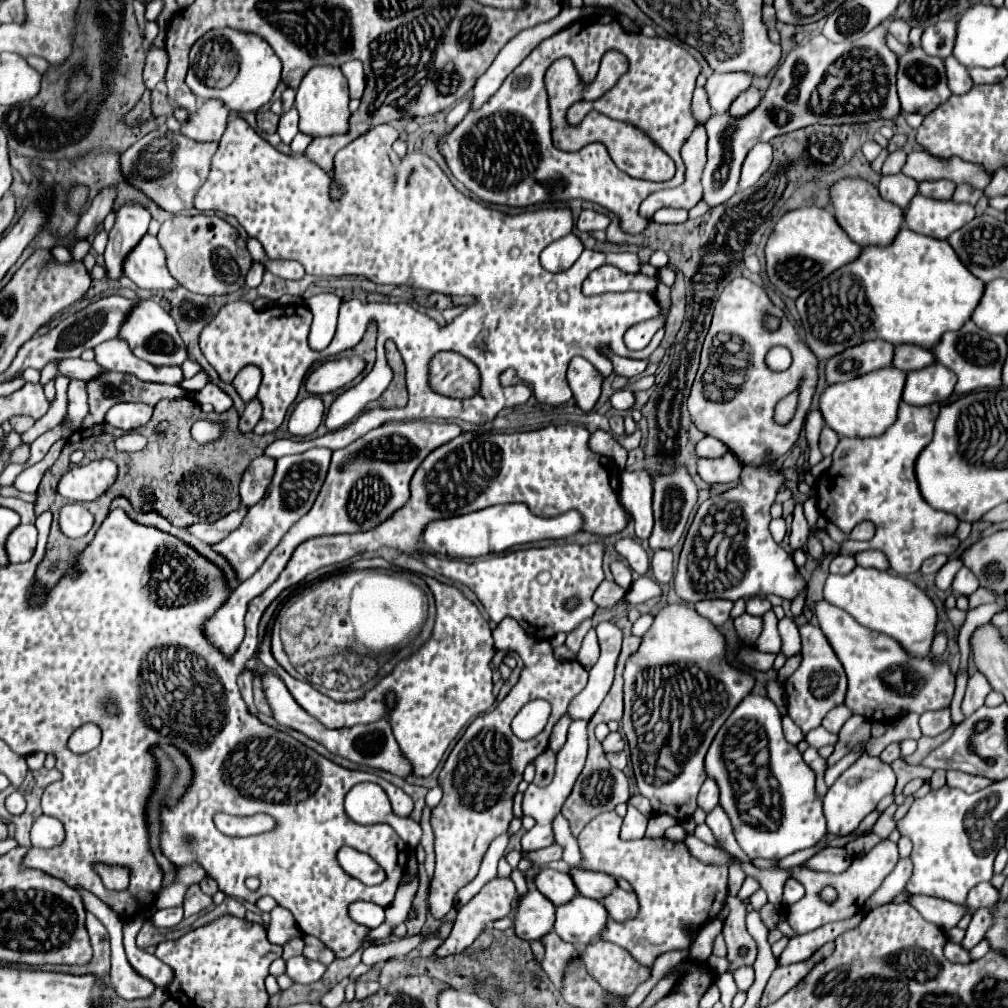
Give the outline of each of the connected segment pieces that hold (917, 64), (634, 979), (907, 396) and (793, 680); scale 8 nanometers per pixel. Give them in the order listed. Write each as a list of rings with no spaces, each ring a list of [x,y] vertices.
[[[912,47],[912,49],[908,49],[904,55],[898,57],[896,89],[898,89],[900,109],[902,109],[904,113],[920,113],[920,115],[928,115],[928,113],[934,111],[938,105],[946,103],[948,97],[952,95],[950,89],[948,89],[948,83],[946,83],[942,59],[926,55],[920,47]]]
[[[592,943],[582,951],[582,961],[590,975],[606,989],[620,997],[630,997],[634,989],[650,977],[650,969],[640,967],[622,947],[612,943]]]
[[[932,363],[932,367],[916,369],[906,375],[906,385],[902,399],[912,405],[944,403],[956,385],[956,375],[942,363]]]
[[[806,623],[798,627],[802,639],[804,639],[804,649],[802,649],[802,663],[800,667],[786,679],[784,691],[788,695],[788,717],[804,731],[808,733],[810,729],[818,727],[824,719],[824,715],[844,703],[846,695],[846,673],[836,657],[832,645],[828,643],[826,635],[822,629],[814,623]]]

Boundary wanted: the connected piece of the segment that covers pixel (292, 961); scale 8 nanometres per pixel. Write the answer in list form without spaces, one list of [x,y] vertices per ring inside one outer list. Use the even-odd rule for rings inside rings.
[[[290,957],[286,961],[286,975],[296,983],[314,983],[326,973],[326,965],[306,957]]]

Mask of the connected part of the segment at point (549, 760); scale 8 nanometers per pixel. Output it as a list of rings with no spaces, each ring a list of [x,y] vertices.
[[[546,749],[534,759],[534,767],[536,767],[534,785],[544,787],[554,779],[554,763],[556,763],[556,753],[552,753],[550,749]]]

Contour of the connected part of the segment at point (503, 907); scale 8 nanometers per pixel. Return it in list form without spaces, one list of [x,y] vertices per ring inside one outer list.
[[[494,877],[490,879],[482,889],[480,893],[470,899],[464,907],[458,909],[458,917],[454,921],[454,927],[452,927],[452,933],[446,937],[444,945],[434,953],[438,957],[446,957],[446,955],[452,955],[452,953],[460,953],[464,951],[468,945],[472,945],[472,941],[482,933],[482,929],[496,921],[496,919],[502,919],[502,917],[508,917],[512,913],[512,903],[514,903],[514,897],[516,897],[516,887],[514,887],[514,881],[512,879],[502,879],[502,877]]]

